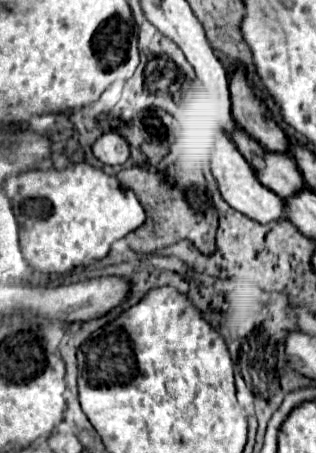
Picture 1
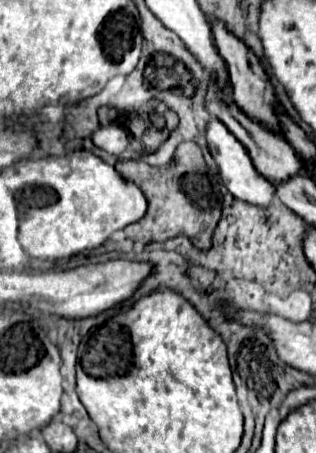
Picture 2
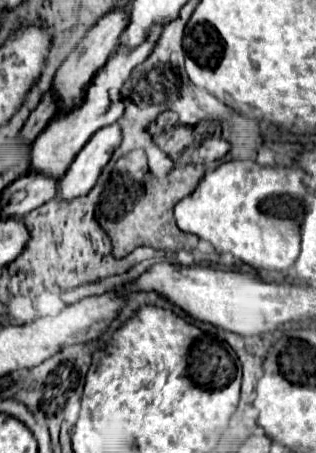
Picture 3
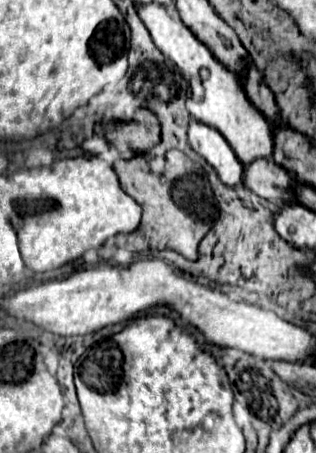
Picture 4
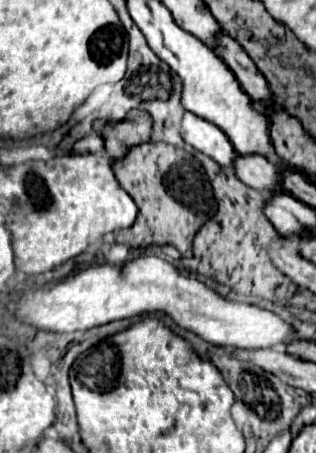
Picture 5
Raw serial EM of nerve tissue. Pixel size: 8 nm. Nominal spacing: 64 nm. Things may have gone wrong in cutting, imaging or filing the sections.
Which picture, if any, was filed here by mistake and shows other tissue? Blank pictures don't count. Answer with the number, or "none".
none

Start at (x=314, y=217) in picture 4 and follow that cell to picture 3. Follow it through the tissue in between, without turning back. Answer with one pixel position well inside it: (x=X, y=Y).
(x=0, y=242)

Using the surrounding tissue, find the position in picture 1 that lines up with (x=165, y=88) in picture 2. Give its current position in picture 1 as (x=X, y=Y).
(x=160, y=97)

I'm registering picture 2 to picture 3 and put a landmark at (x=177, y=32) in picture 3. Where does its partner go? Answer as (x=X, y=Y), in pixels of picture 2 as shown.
(x=144, y=23)

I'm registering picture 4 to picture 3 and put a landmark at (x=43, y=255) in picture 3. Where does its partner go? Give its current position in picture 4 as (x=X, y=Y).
(x=271, y=254)

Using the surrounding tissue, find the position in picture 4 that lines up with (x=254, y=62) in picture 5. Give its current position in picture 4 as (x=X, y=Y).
(x=249, y=56)

